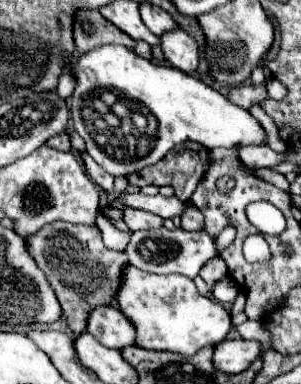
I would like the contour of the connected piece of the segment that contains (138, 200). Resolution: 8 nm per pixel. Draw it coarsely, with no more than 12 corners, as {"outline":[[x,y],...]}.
{"outline":[[122,194],[122,204],[162,218],[182,216],[186,204],[176,196]]}

